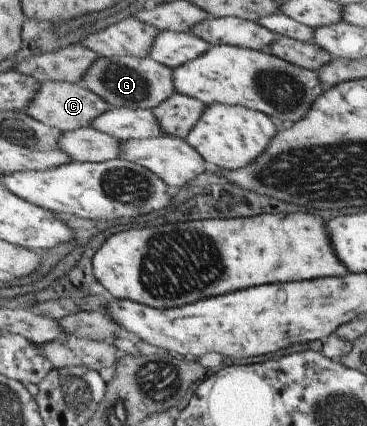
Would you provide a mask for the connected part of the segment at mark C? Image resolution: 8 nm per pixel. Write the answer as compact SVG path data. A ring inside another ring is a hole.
M44 82L41 83L41 88L24 112L46 125L60 129L60 131L71 132L90 127L91 122L110 109L112 106L103 97L88 90L80 83Z

